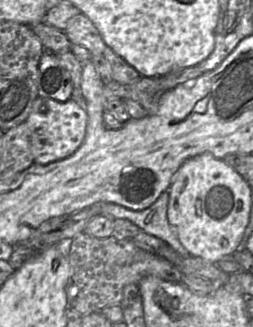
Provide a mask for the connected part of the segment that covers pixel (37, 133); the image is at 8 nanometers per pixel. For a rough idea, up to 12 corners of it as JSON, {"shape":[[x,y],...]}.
{"shape":[[38,96],[24,122],[34,163],[71,156],[88,123],[76,100]]}

